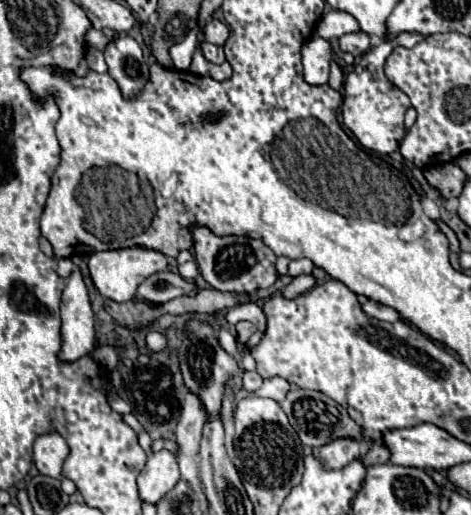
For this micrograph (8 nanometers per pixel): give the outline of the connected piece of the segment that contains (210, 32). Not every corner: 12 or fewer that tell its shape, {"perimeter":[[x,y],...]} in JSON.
{"perimeter":[[217,19],[205,25],[205,41],[225,45],[229,27]]}

